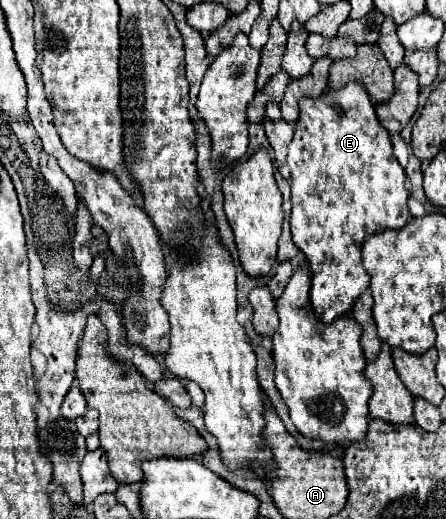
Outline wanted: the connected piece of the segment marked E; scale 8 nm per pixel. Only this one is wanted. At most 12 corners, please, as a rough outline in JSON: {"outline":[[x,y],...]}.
{"outline":[[363,83],[299,99],[291,233],[317,319],[369,287],[361,243],[409,221]]}

